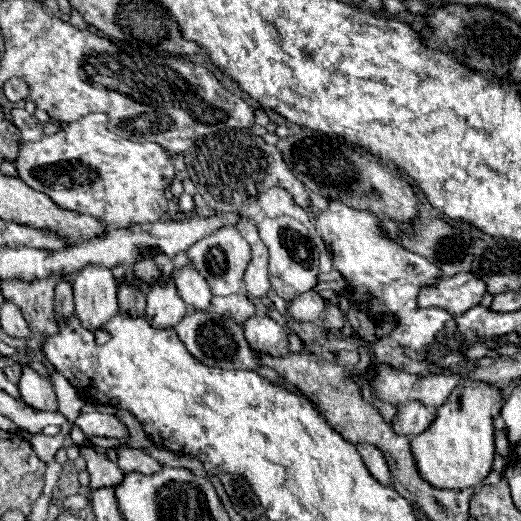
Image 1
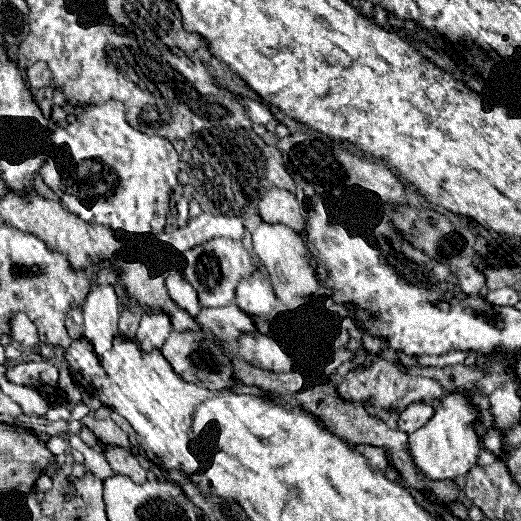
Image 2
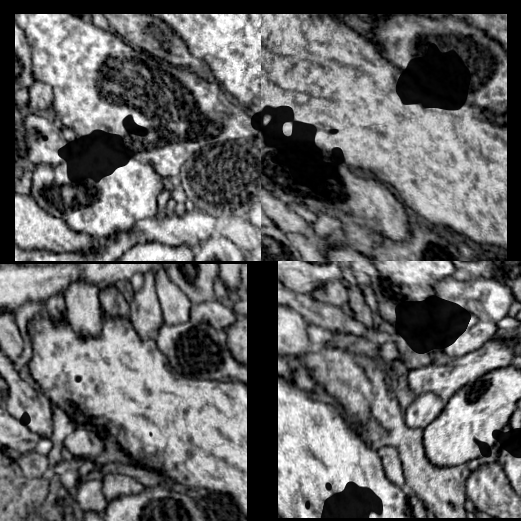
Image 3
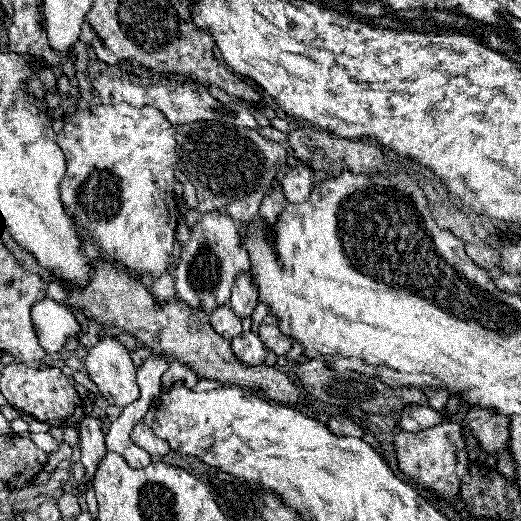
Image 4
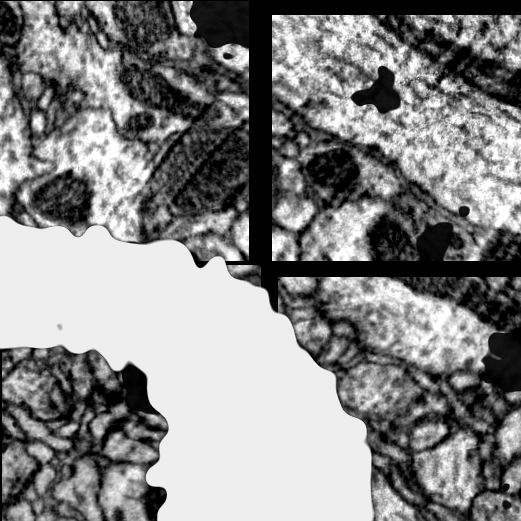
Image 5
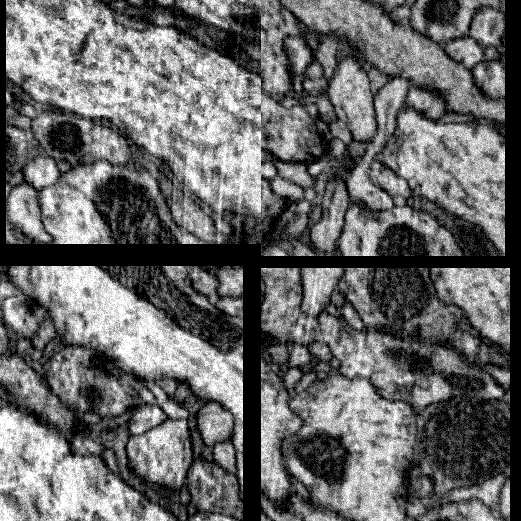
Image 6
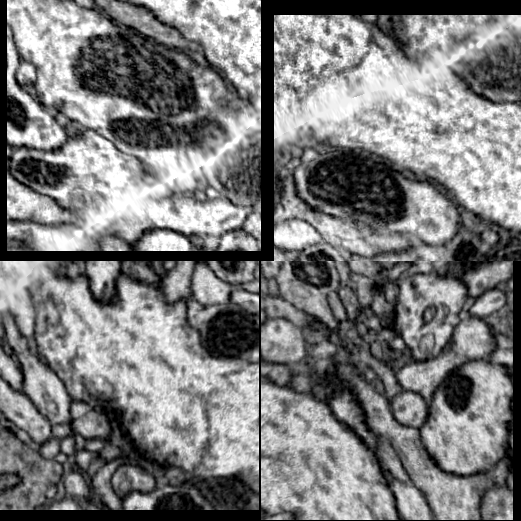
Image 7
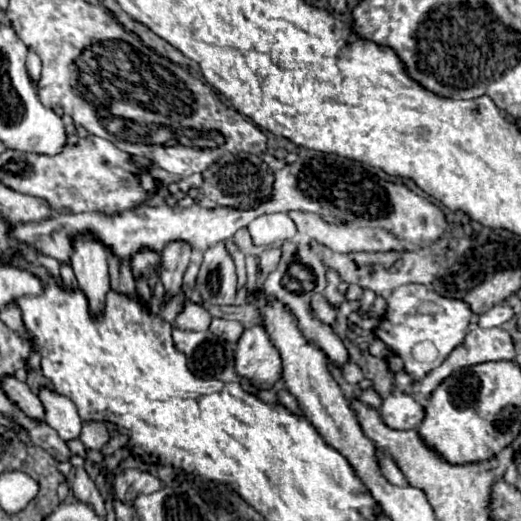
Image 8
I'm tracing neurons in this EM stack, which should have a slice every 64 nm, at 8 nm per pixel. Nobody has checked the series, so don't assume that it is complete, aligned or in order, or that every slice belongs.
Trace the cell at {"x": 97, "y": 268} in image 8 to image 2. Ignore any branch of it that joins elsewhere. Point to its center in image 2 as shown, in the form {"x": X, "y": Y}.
{"x": 102, "y": 320}

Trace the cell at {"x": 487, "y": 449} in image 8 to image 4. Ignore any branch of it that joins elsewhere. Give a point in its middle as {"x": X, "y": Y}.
{"x": 437, "y": 460}

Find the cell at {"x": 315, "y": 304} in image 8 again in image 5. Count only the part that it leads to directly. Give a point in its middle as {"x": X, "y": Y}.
{"x": 312, "y": 336}

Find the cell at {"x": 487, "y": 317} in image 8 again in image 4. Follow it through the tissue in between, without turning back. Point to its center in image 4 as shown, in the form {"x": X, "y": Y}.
{"x": 511, "y": 284}

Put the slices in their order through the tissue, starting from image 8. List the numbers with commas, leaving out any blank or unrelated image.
8, 7, 3, 1, 2, 5, 6, 4

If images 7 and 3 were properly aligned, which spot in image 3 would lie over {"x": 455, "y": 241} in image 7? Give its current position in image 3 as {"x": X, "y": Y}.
{"x": 423, "y": 248}

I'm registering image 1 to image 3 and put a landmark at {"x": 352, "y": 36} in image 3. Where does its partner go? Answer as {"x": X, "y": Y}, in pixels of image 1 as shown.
{"x": 377, "y": 22}

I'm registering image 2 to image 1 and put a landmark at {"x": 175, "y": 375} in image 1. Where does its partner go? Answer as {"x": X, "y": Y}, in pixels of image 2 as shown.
{"x": 164, "y": 391}

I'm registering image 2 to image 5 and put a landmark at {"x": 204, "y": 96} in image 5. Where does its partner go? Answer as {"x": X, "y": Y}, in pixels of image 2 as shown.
{"x": 218, "y": 93}

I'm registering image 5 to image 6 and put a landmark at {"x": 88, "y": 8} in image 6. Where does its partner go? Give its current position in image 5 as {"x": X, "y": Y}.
{"x": 381, "y": 35}

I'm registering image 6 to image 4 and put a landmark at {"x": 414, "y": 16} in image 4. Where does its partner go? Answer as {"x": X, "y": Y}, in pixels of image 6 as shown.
{"x": 140, "y": 4}

